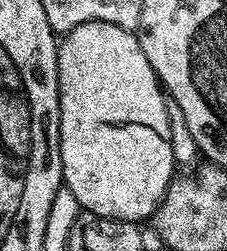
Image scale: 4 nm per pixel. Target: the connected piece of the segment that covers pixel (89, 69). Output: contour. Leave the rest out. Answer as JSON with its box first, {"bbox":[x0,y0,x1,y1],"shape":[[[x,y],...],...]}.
{"bbox":[57,22,175,224],"shape":[[[106,22],[79,24],[79,28],[69,31],[60,39],[57,48],[57,83],[59,84],[59,148],[61,149],[61,177],[64,189],[69,190],[71,196],[75,196],[82,211],[90,214],[138,224],[144,223],[144,218],[145,221],[152,219],[157,211],[157,205],[164,200],[169,186],[173,183],[175,163],[171,148],[171,124],[167,120],[167,104],[165,103],[167,95],[161,83],[157,81],[157,73],[151,68],[147,56],[143,56],[143,48],[136,33]]]}

